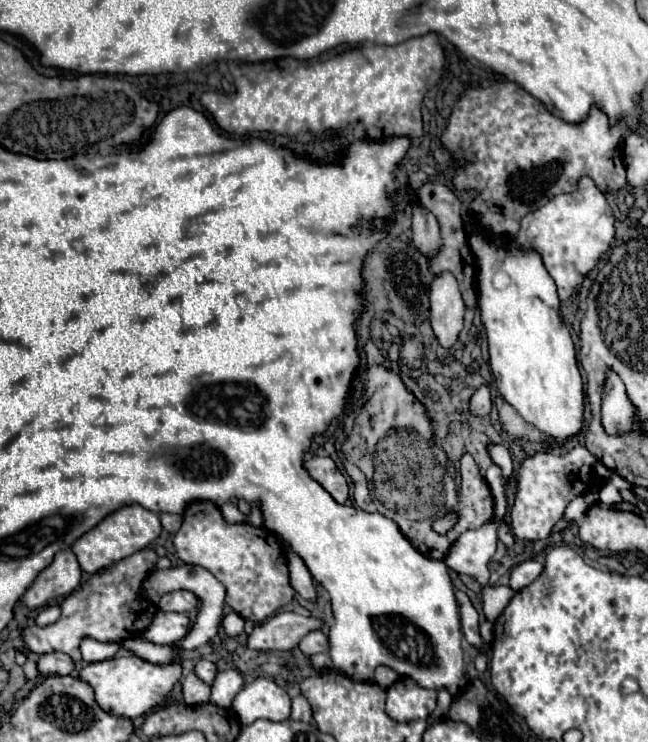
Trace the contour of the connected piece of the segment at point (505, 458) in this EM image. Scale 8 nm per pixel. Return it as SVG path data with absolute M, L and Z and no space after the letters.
M493 443L493 445L489 447L489 455L491 455L493 461L501 467L505 485L509 485L509 483L511 483L511 477L513 477L513 461L511 461L509 451L507 451L503 445L495 445L495 443Z

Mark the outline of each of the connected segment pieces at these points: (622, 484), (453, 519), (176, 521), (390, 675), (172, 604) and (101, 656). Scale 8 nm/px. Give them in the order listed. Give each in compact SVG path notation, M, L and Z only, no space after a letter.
M615 471L611 473L609 479L601 481L601 489L599 489L599 501L605 505L615 505L623 501L623 491L631 491L631 483L625 481L623 477L619 477Z
M449 511L449 513L445 513L445 515L441 515L439 519L433 521L433 529L443 535L443 533L447 533L449 529L453 529L453 525L457 523L457 519L459 519L457 513L455 513L455 511Z
M161 513L159 519L161 519L163 529L169 531L169 533L177 533L179 527L181 527L181 521L183 521L181 515L171 515L171 513Z
M379 667L379 669L377 669L377 673L375 673L375 683L377 683L379 687L383 687L383 689L391 687L397 679L399 679L399 675L397 675L395 671L387 669L387 667Z
M171 591L171 593L165 593L161 597L159 607L165 609L165 611L187 613L187 611L197 607L197 597L191 591Z
M85 637L81 641L81 653L83 653L83 659L87 663L105 661L105 659L115 657L121 651L119 645L123 645L123 643L101 643L101 641L95 641L91 637Z

